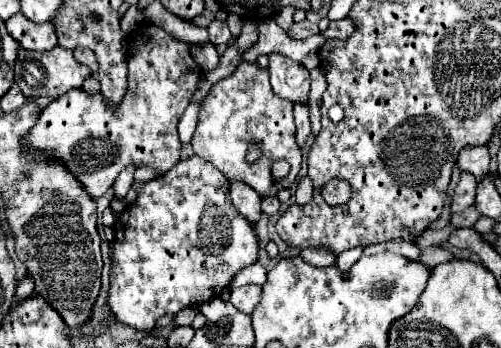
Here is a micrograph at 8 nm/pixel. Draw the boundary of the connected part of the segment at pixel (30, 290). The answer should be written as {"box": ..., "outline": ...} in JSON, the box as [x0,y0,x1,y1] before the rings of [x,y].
{"box":[16,276,34,302],"outline":[[[26,276],[26,280],[22,284],[18,284],[18,290],[16,290],[16,300],[18,302],[24,302],[26,298],[34,296],[34,282],[30,276]]]}

